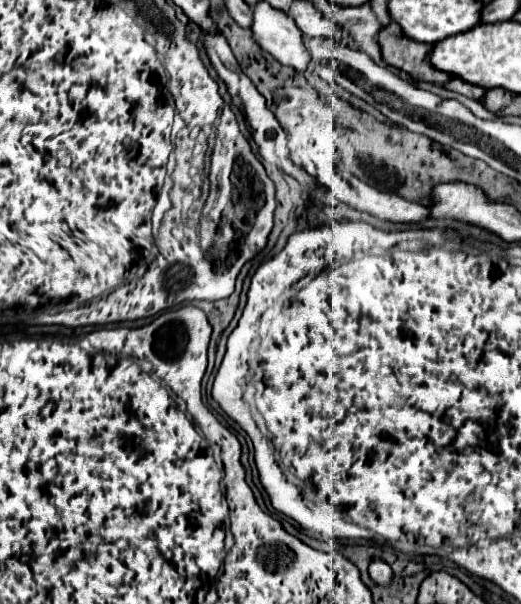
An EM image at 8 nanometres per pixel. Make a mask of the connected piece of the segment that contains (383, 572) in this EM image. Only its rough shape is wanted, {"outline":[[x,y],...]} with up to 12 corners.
{"outline":[[372,559],[368,575],[378,585],[388,585],[392,569],[380,561]]}

